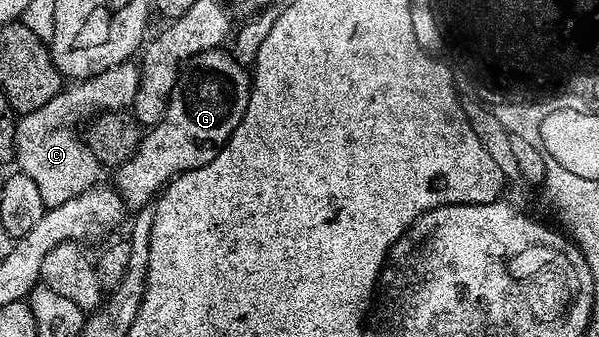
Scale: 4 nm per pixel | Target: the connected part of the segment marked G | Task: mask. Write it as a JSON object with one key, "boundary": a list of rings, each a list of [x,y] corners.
{"boundary":[[[227,49],[202,51],[187,60],[180,70],[177,93],[171,96],[163,122],[155,124],[144,134],[135,152],[128,155],[126,161],[120,163],[114,172],[116,175],[113,186],[123,199],[124,208],[138,209],[148,206],[176,175],[213,161],[215,154],[230,141],[231,134],[245,117],[245,109],[251,96],[251,80],[248,68]]]}

